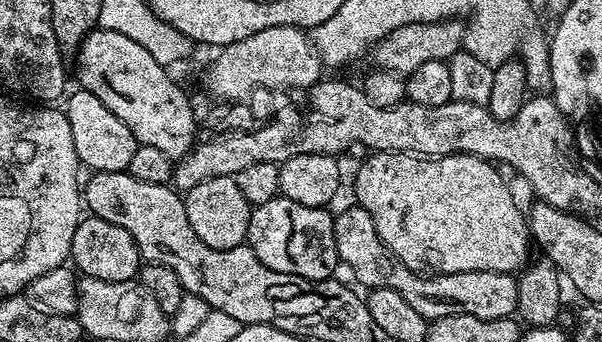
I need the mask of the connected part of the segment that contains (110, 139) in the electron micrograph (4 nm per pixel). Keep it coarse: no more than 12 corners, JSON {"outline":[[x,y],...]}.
{"outline":[[81,87],[65,98],[79,162],[127,172],[132,131]]}

